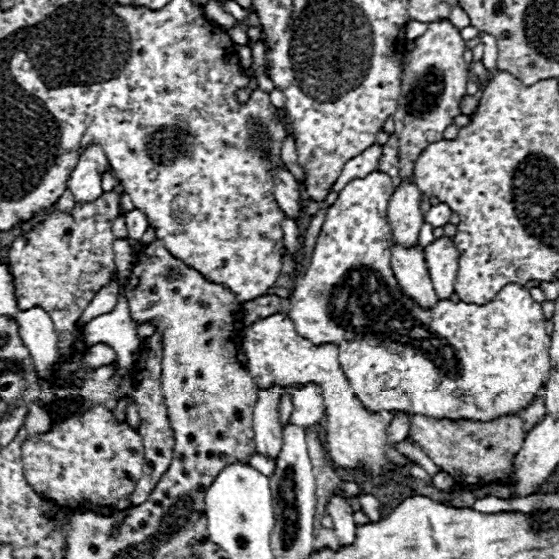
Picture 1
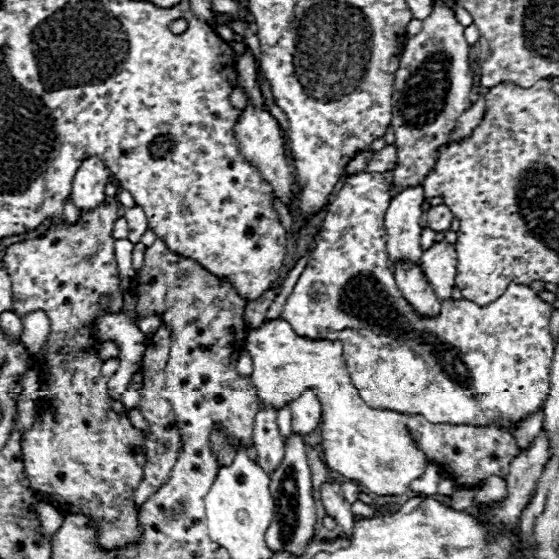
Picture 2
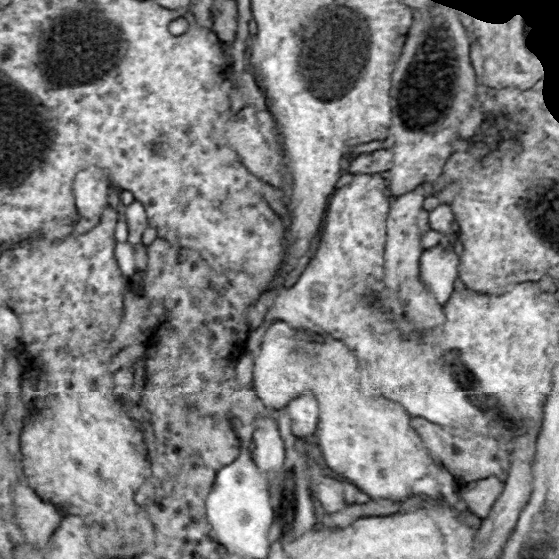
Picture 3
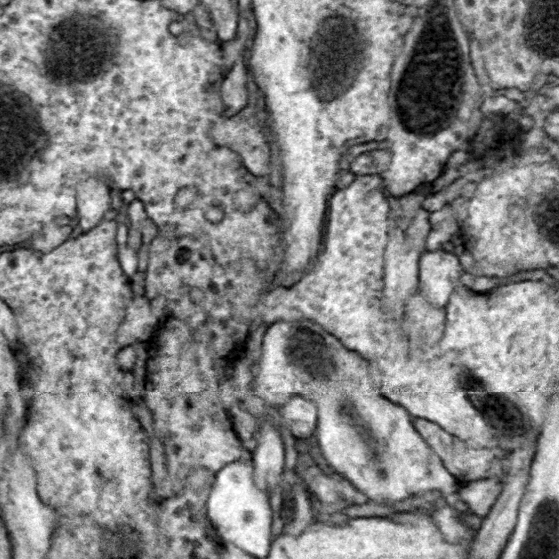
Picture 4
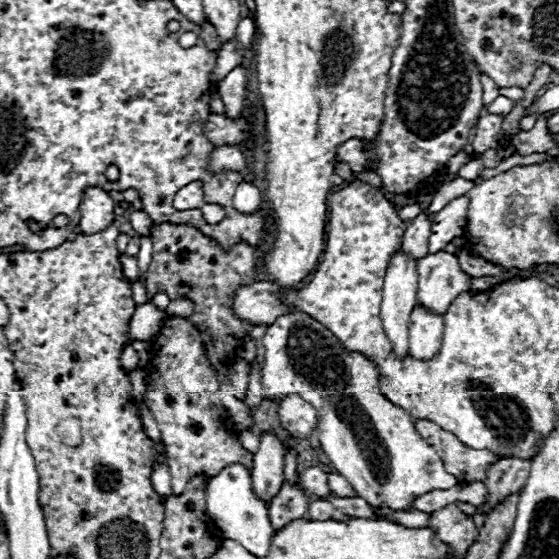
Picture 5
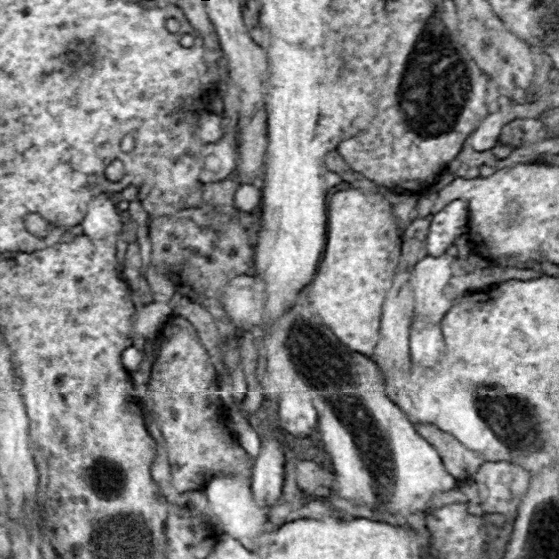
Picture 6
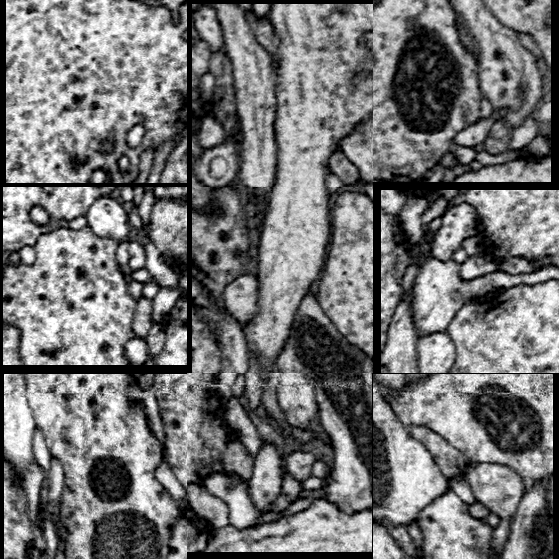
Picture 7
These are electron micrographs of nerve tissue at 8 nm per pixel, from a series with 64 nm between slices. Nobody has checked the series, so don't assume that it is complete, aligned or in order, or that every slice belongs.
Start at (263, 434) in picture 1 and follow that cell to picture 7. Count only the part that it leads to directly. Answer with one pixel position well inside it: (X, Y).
(265, 486)

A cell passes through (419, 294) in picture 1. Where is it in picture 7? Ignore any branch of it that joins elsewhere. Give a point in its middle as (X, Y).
(436, 353)

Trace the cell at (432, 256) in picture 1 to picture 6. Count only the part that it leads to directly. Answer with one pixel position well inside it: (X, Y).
(438, 284)

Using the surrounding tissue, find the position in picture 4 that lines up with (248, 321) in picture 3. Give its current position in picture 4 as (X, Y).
(248, 321)

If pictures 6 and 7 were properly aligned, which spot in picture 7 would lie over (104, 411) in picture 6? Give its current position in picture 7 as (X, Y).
(107, 412)

